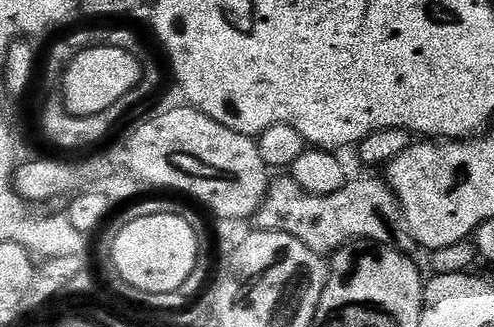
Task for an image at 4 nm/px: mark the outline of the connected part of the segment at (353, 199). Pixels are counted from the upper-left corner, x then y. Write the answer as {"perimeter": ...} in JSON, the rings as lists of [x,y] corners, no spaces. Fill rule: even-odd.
{"perimeter":[[[292,177],[274,178],[270,182],[269,191],[265,194],[265,199],[261,202],[261,207],[256,213],[255,227],[258,231],[287,233],[291,237],[303,241],[303,245],[307,245],[307,249],[311,249],[316,255],[322,257],[332,256],[334,251],[338,251],[340,247],[354,241],[372,241],[377,245],[396,247],[397,250],[406,253],[412,252],[412,247],[415,247],[414,237],[409,231],[399,201],[393,196],[393,190],[389,188],[388,182],[381,180],[380,183],[377,179],[357,179],[354,183],[352,180],[346,182],[343,189],[330,195],[312,195],[304,191]]]}

